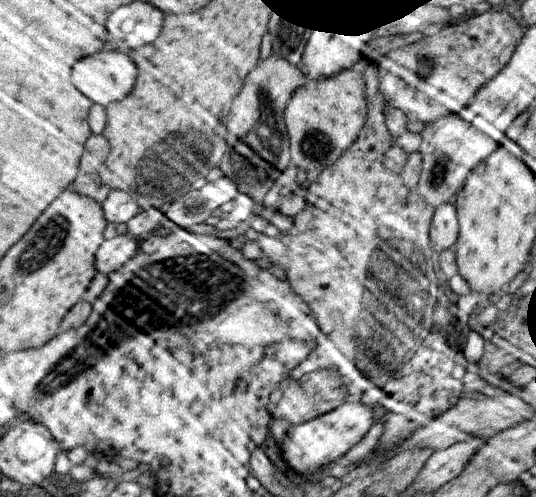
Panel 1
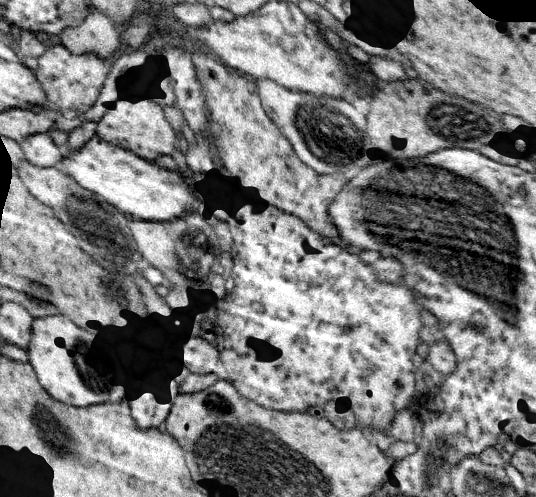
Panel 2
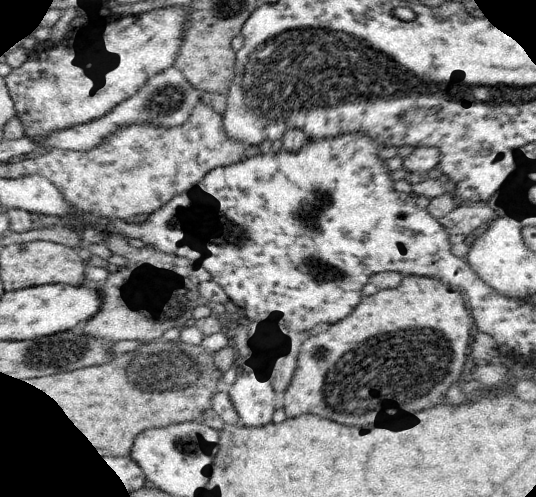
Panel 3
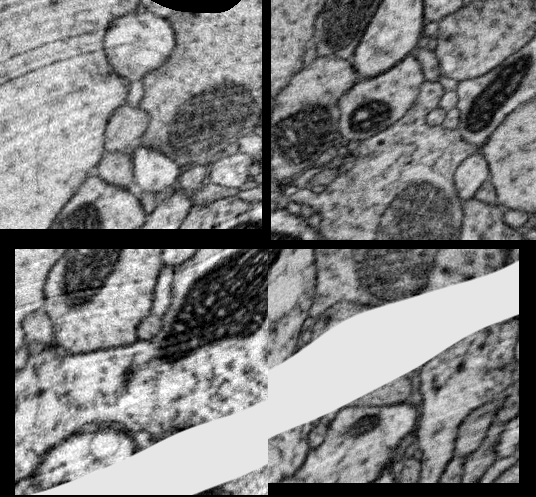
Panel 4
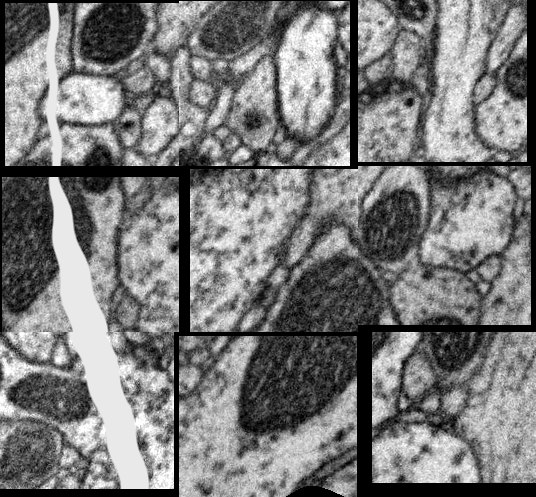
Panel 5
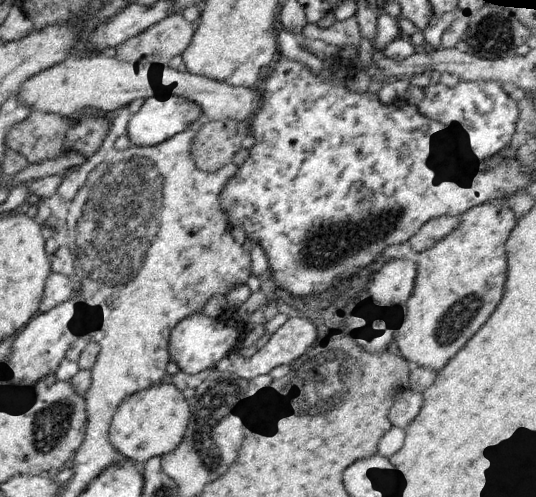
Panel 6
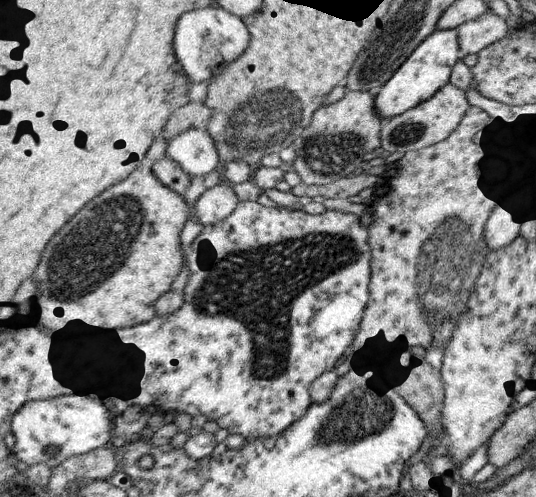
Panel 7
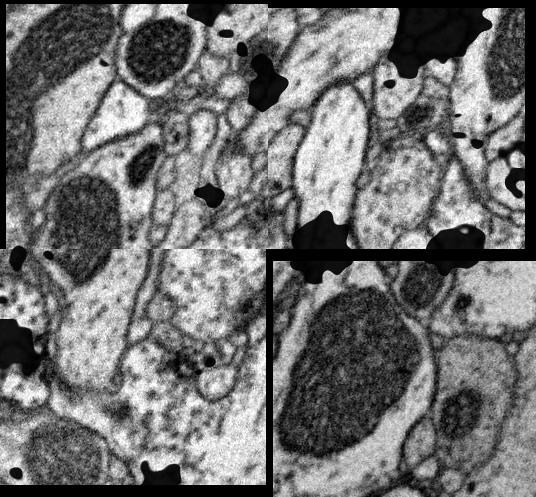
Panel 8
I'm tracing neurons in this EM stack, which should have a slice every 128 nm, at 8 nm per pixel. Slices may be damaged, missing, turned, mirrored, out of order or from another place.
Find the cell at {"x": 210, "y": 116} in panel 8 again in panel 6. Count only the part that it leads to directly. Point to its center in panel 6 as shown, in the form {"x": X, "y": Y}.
{"x": 390, "y": 284}

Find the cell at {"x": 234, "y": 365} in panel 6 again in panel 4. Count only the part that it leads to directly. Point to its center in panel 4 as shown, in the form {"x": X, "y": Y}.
{"x": 233, "y": 171}

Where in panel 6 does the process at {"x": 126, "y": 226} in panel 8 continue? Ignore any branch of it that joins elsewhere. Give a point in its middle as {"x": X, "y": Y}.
{"x": 455, "y": 280}

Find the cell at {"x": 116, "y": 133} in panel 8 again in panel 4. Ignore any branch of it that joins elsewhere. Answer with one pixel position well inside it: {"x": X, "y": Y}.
{"x": 155, "y": 173}

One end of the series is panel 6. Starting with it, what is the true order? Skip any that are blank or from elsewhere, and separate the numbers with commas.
6, 1, 4, 7, 3, 2, 5, 8

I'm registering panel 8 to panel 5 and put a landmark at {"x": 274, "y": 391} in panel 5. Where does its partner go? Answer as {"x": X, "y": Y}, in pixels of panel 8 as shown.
{"x": 302, "y": 430}

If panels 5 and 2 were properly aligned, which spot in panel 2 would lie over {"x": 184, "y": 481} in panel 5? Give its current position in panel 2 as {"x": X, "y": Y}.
{"x": 532, "y": 366}

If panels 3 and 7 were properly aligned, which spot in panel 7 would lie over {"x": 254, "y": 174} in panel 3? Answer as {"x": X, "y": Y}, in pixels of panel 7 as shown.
{"x": 329, "y": 325}

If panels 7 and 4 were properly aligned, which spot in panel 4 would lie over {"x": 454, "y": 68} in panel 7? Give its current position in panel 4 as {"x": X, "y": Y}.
{"x": 417, "y": 40}

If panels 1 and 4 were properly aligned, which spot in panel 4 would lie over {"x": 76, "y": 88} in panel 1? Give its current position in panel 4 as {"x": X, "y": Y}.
{"x": 102, "y": 56}

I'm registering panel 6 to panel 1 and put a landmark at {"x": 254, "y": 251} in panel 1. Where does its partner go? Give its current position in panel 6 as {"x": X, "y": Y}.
{"x": 241, "y": 287}

